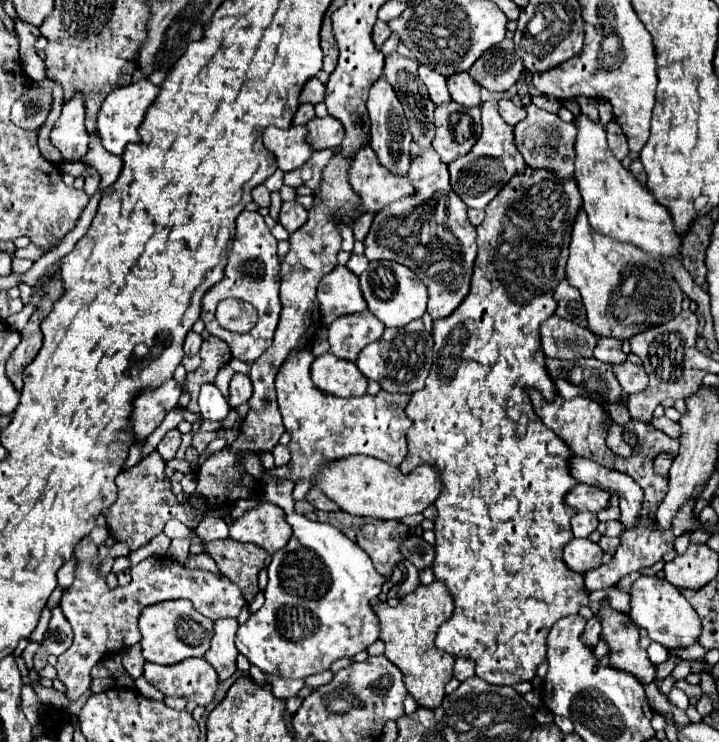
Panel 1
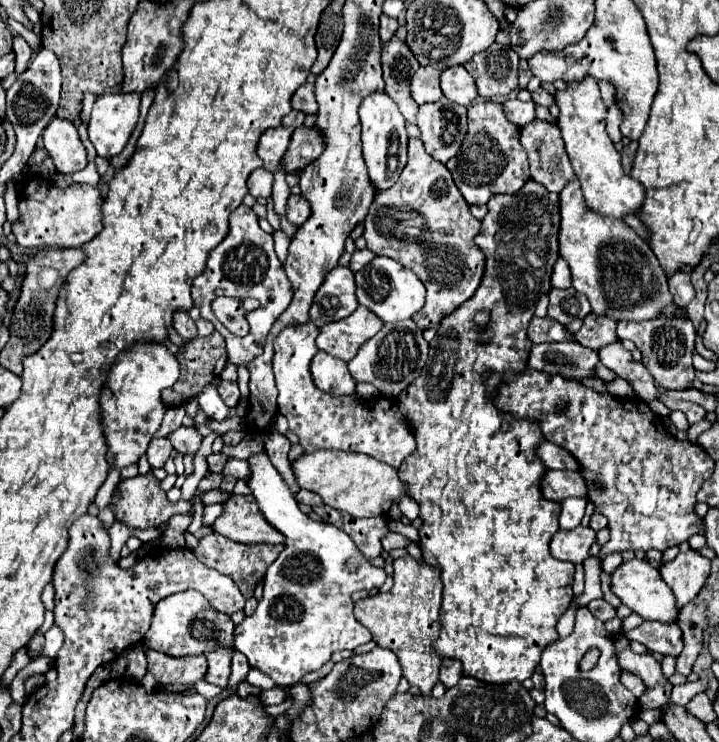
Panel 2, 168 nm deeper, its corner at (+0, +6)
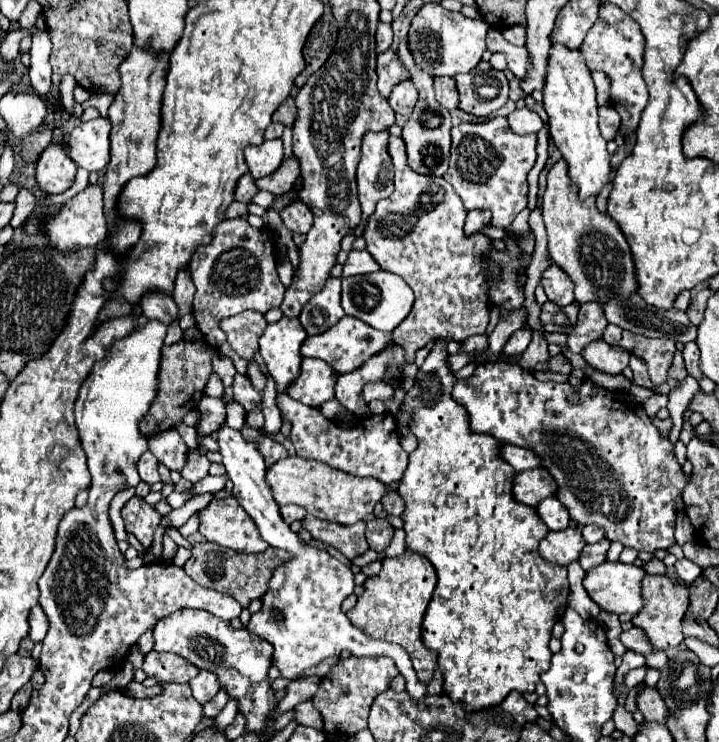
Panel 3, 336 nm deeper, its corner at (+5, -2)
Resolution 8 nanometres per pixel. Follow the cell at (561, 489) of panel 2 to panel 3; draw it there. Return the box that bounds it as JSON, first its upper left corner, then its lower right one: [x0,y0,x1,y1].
[515,467,557,507]

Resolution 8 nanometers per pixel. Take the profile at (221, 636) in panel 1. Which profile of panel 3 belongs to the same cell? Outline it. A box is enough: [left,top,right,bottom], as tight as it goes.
[189,669,221,705]

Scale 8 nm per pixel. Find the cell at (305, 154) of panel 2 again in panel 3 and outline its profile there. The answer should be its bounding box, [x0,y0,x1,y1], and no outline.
[257,157,299,195]

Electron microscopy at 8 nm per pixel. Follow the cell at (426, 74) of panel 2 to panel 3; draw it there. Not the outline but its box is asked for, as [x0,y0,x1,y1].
[389,79,419,115]

